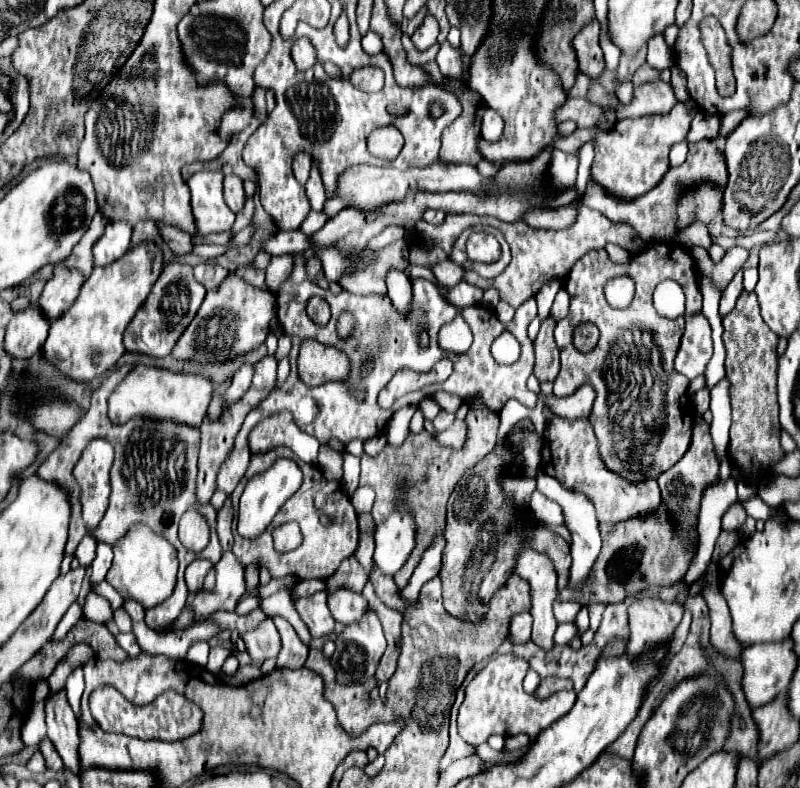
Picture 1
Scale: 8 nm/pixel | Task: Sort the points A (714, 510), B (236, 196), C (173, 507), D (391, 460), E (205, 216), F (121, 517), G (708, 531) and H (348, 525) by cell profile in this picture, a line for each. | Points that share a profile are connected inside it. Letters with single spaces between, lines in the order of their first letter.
A G
B
C F
D
E
H

